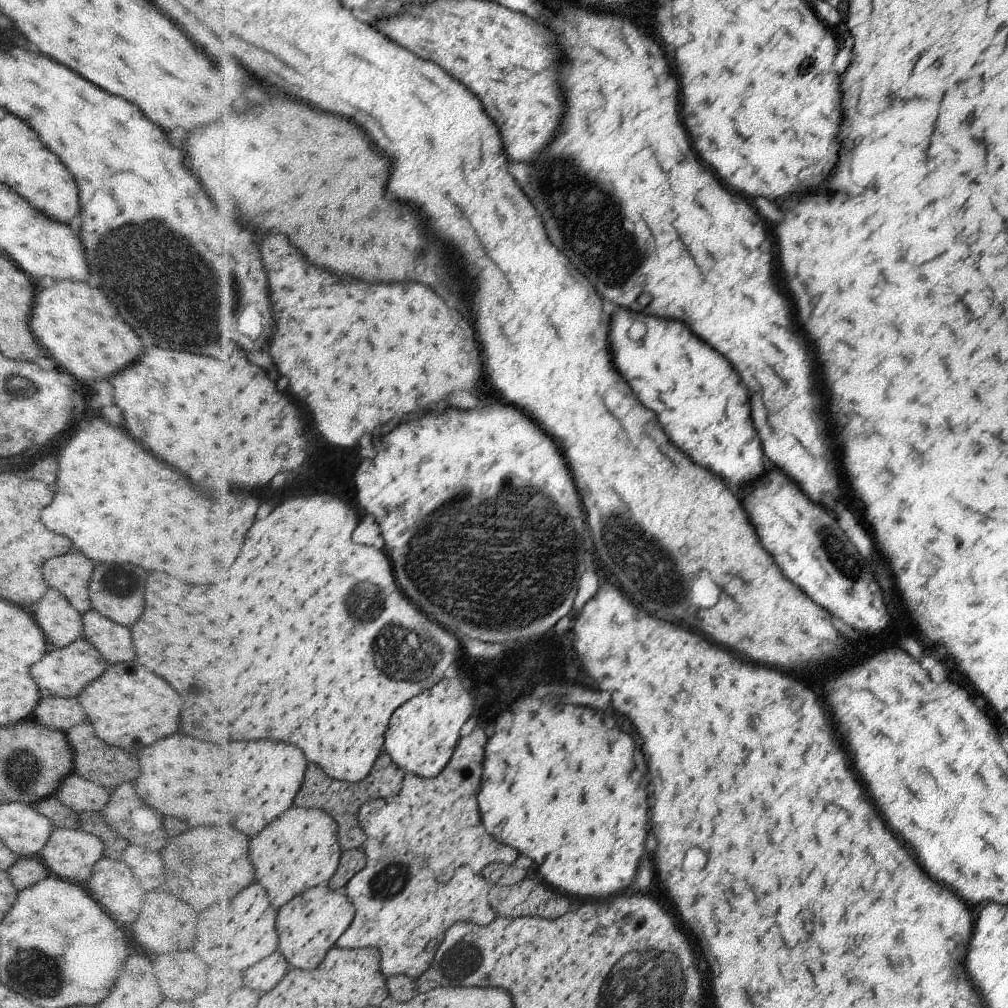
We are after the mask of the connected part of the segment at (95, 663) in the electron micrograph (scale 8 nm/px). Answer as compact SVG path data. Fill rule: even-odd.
M78 638L70 646L49 651L30 669L30 676L40 690L49 690L51 695L64 698L78 696L84 688L90 686L97 678L106 672L108 661L98 649L84 638Z

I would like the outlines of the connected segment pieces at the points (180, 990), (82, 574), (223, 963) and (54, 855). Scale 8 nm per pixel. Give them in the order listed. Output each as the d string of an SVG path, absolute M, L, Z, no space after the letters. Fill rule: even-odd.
M189 950L151 957L157 986L166 999L193 1001L206 990L206 964Z
M76 550L51 558L44 563L44 580L49 588L60 591L64 598L81 613L92 610L89 582L96 566L101 562L90 559Z
M260 882L252 883L234 900L215 902L198 914L194 952L210 966L248 970L280 952L279 911L266 887Z
M58 827L42 848L39 858L50 874L84 886L96 862L103 857L105 843L81 828Z

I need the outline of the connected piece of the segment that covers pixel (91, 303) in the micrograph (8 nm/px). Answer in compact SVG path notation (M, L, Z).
M58 280L50 288L40 290L34 299L29 326L44 352L64 371L82 381L110 380L112 374L124 370L124 366L132 364L142 352L140 338L118 310L98 288L90 288L84 282Z

